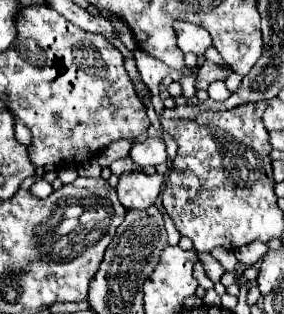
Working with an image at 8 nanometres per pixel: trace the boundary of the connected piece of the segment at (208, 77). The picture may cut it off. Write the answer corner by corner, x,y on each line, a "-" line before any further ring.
204,60
204,62
200,64
200,70
198,70
196,88
204,88
204,90
206,90
210,82
214,82
214,80
226,80
230,74
232,74
230,66
218,66
218,64
214,64
214,62

